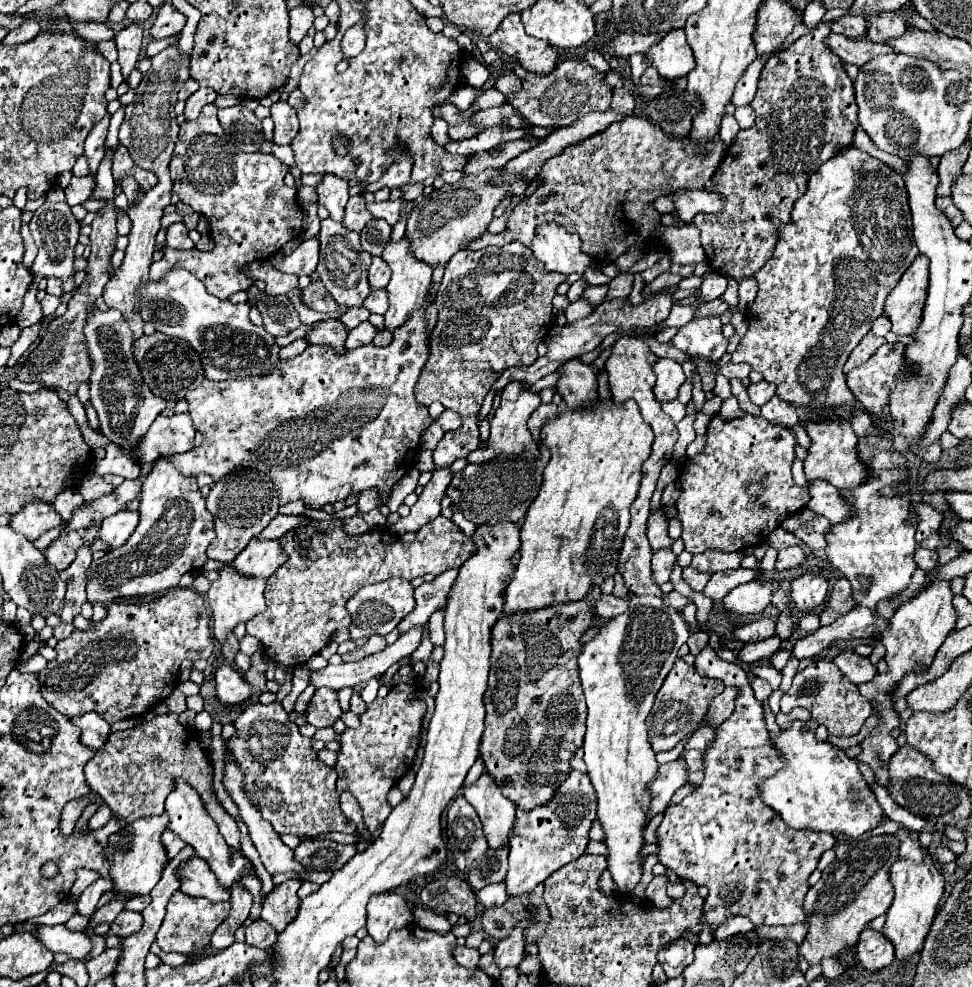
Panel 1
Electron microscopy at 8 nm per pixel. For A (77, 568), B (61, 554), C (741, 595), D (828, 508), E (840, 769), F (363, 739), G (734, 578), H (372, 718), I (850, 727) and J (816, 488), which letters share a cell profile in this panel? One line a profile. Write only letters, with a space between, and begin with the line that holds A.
A
B
C
D J
E
F H
G
I

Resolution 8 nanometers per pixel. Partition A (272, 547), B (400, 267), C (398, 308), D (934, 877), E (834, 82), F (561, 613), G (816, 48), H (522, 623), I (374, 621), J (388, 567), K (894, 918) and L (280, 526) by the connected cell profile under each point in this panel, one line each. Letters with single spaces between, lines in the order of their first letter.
A
B C
D K
E G
F H
I
J
L

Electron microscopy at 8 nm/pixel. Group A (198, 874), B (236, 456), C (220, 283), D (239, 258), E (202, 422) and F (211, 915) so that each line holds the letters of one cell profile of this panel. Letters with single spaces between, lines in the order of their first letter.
A
B E
C D
F

